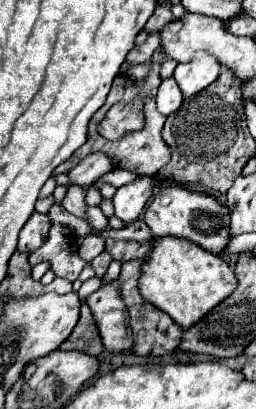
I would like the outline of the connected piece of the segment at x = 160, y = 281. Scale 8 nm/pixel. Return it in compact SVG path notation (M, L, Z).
M172 236L156 238L140 274L140 294L156 308L164 310L182 330L198 324L214 306L226 300L234 288L234 270L220 256L210 254L188 240Z

